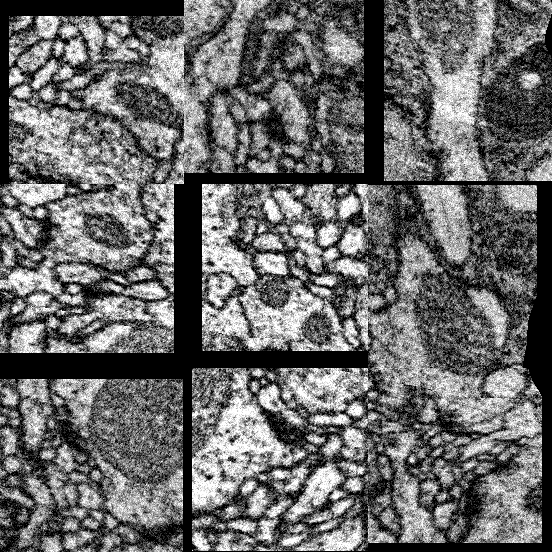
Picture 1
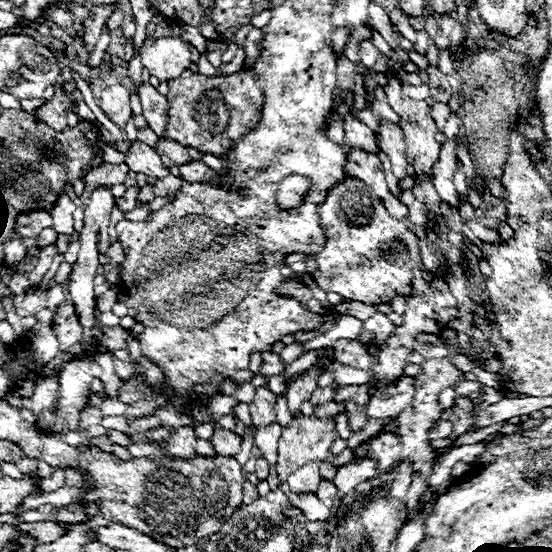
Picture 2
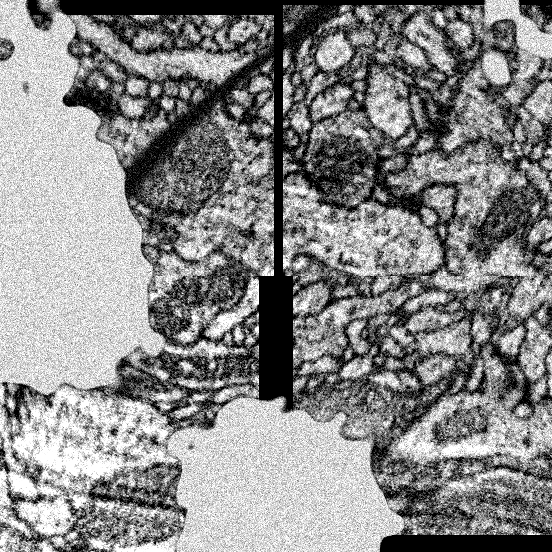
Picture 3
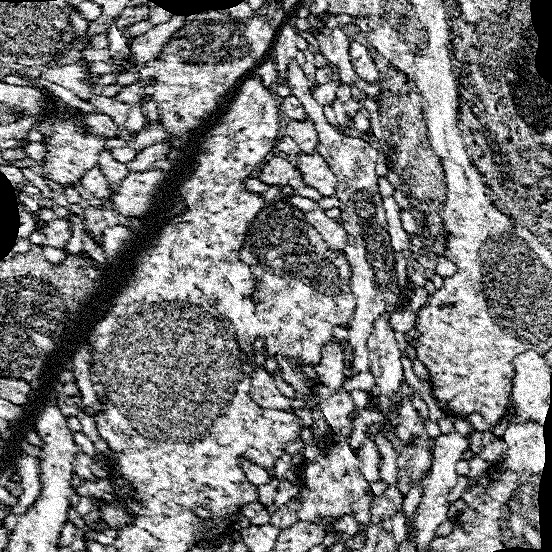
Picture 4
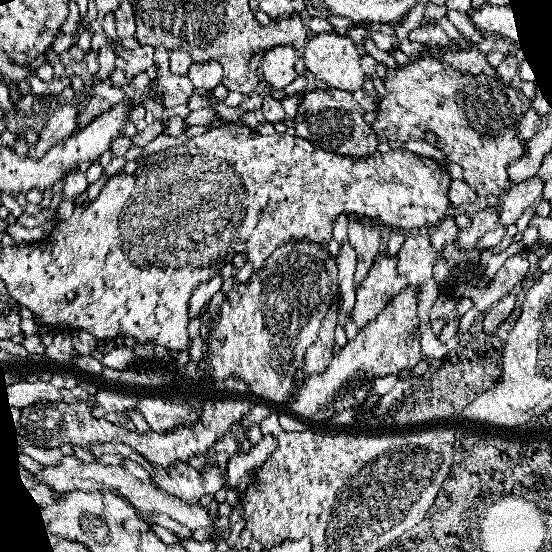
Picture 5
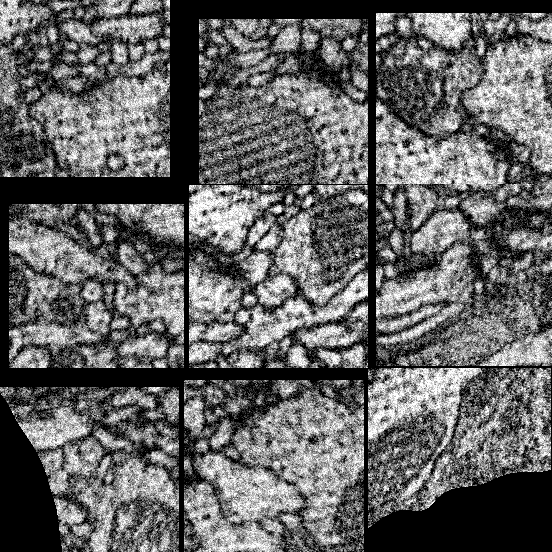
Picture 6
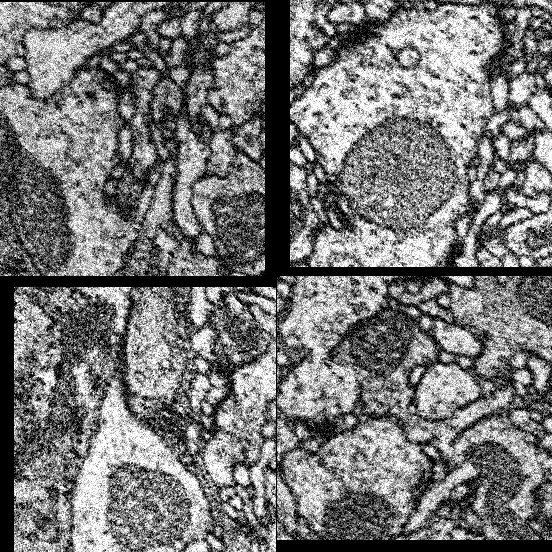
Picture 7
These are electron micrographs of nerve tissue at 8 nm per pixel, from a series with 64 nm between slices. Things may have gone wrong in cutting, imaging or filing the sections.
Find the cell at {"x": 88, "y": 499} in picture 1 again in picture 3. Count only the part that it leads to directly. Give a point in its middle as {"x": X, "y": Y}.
{"x": 134, "y": 86}

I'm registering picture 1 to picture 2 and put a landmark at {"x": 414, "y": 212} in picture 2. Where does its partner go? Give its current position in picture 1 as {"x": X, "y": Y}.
{"x": 328, "y": 285}

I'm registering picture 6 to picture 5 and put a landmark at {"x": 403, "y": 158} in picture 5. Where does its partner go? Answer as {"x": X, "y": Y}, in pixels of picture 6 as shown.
{"x": 477, "y": 143}

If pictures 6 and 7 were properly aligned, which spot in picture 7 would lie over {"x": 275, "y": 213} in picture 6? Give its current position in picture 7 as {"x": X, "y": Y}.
{"x": 314, "y": 162}

